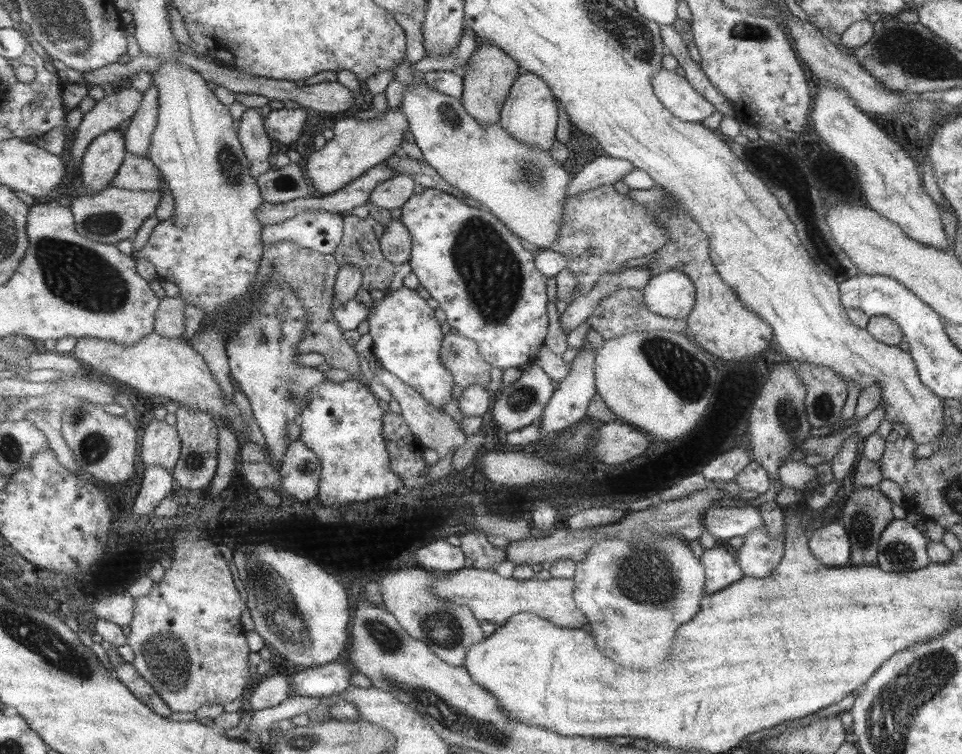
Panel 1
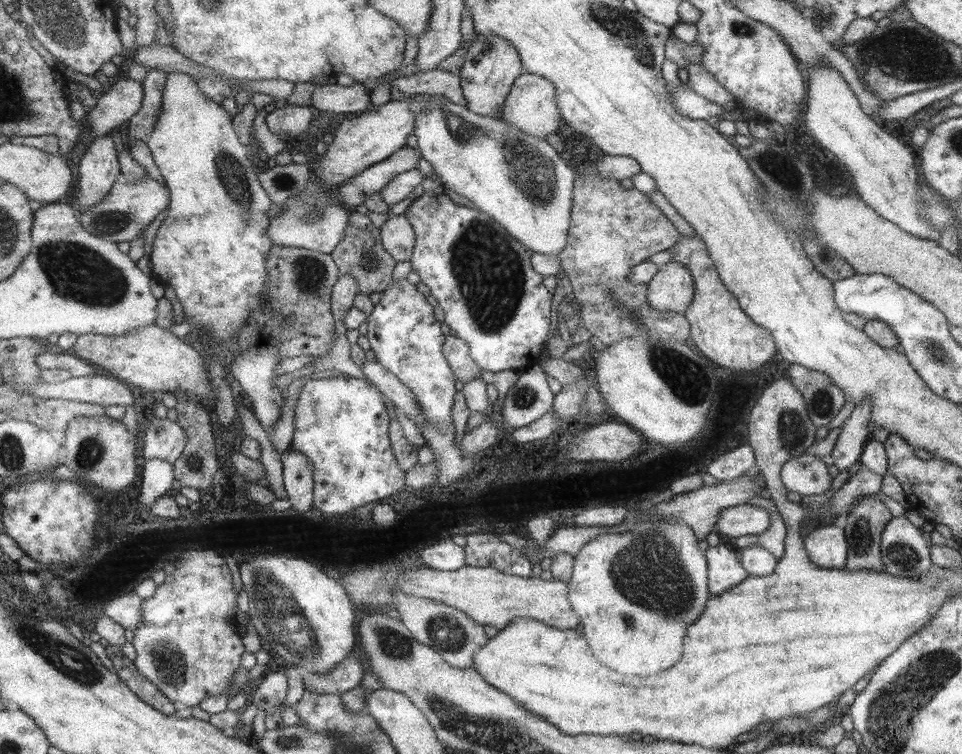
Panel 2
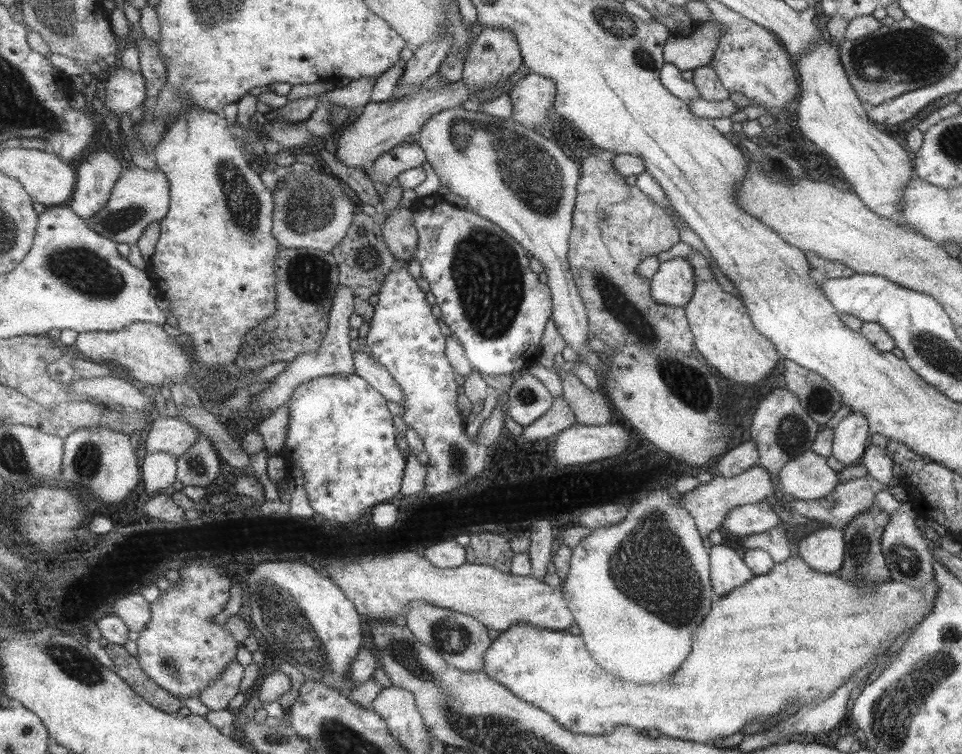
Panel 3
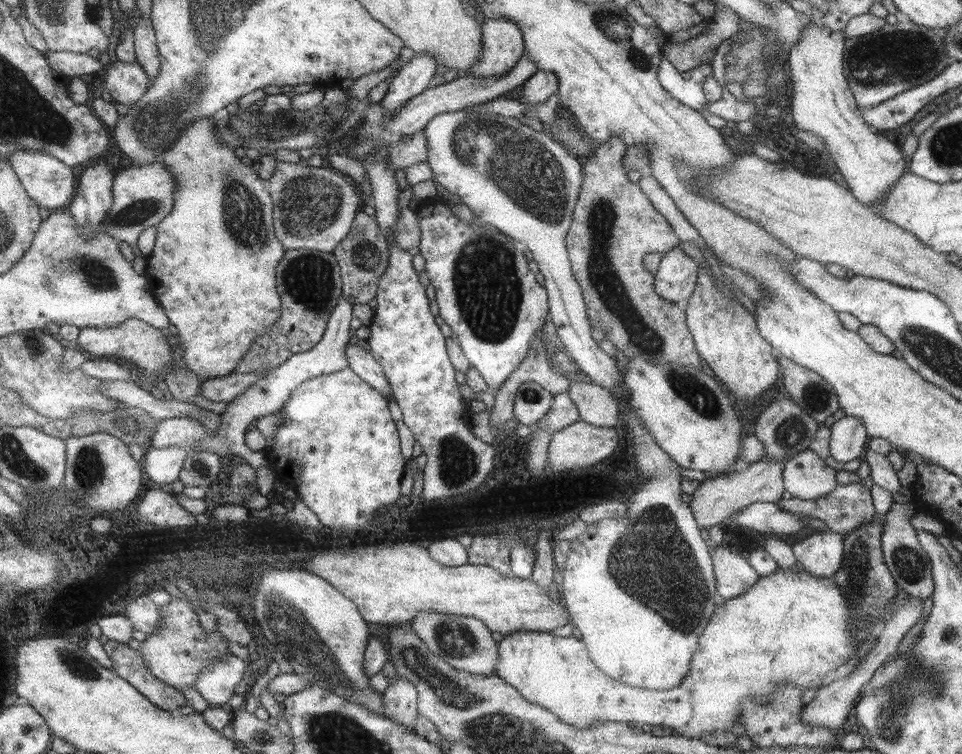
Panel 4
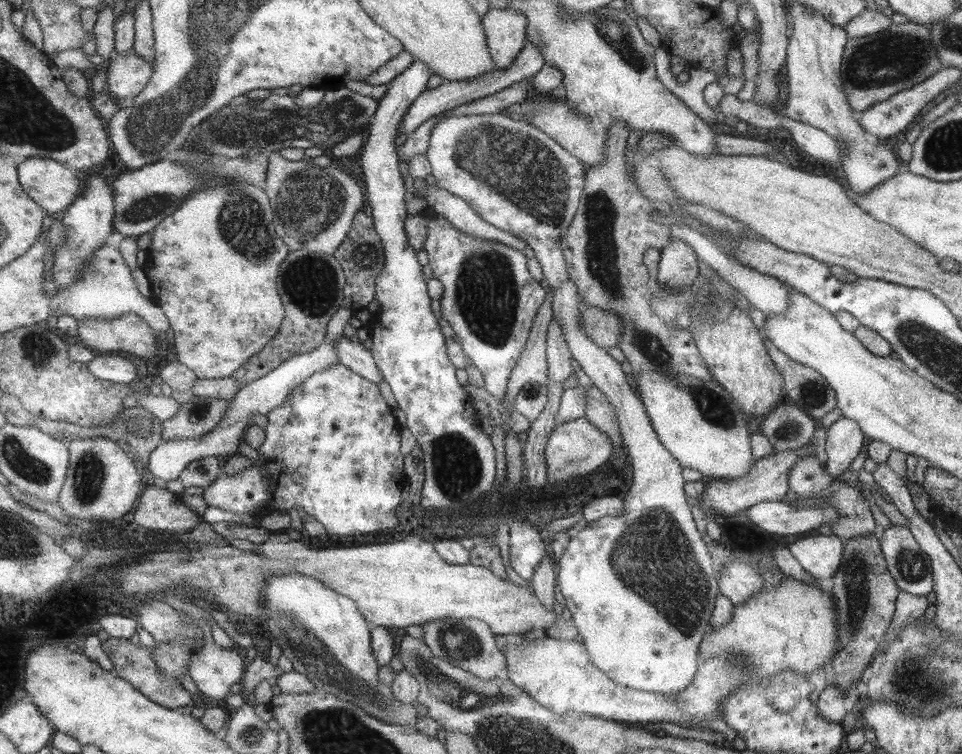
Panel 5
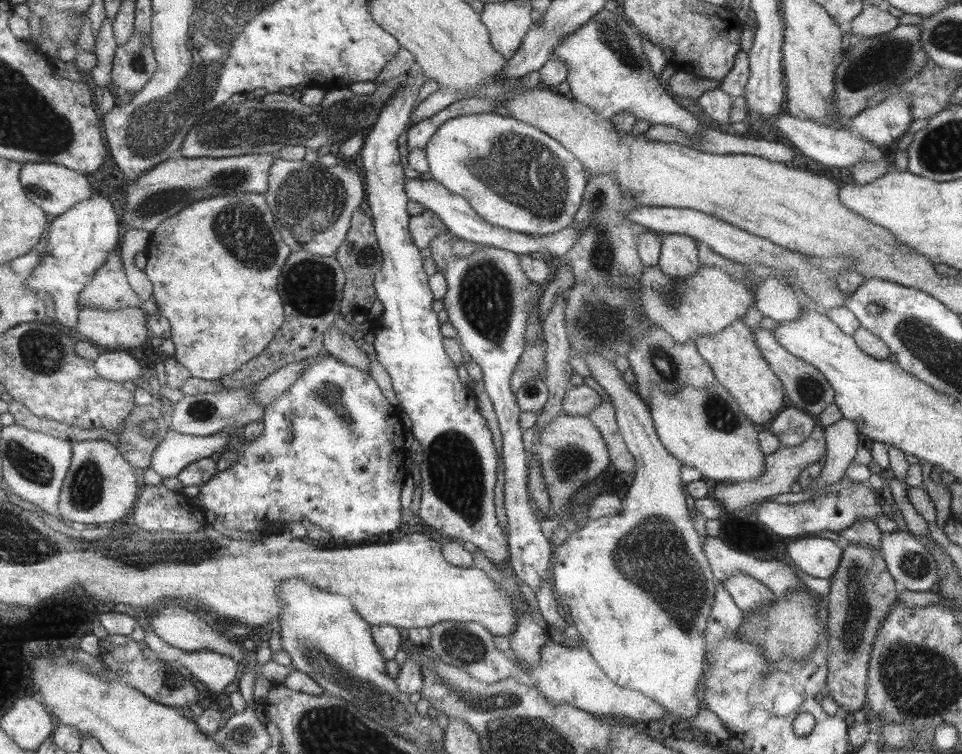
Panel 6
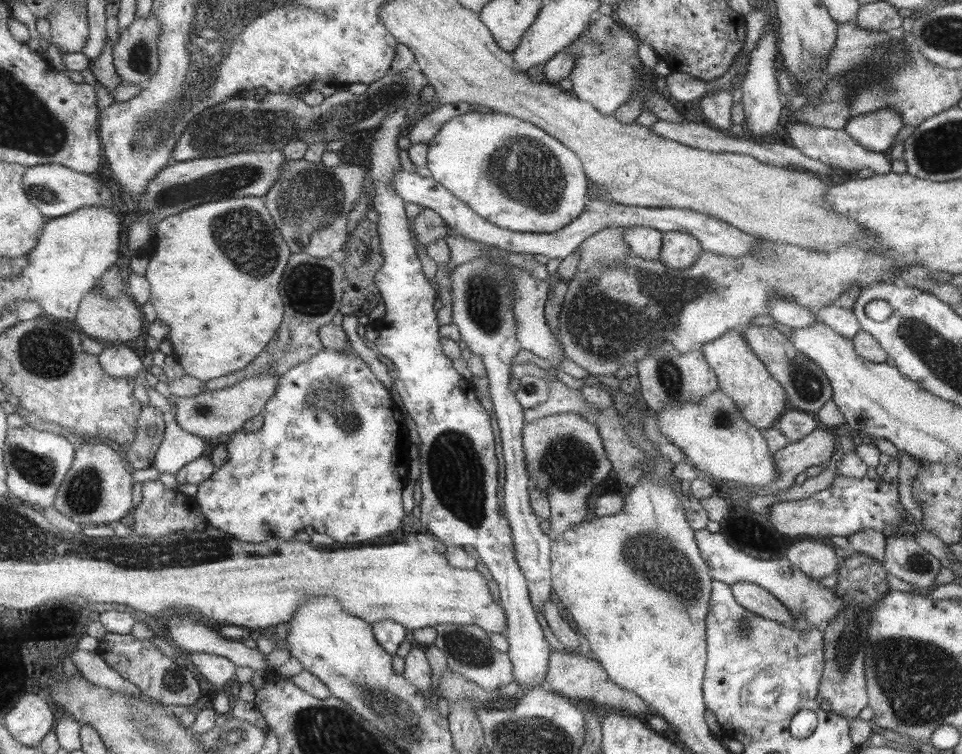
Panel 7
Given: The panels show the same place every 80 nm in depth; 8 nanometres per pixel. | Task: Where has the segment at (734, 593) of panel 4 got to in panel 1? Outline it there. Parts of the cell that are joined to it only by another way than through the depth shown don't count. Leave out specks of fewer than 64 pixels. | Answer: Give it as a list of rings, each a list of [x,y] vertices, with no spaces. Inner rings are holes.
[[[721,547],[704,550],[699,559],[701,564],[704,564],[706,594],[717,593],[744,576],[744,573],[737,568],[733,556],[727,554]]]

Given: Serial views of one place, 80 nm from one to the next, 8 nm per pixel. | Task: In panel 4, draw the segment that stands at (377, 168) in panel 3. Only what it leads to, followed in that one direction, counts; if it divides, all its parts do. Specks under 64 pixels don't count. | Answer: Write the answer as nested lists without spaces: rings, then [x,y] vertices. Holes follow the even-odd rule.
[[[422,130],[411,135],[409,141],[402,141],[394,145],[393,149],[386,150],[388,166],[395,170],[404,170],[404,167],[413,166],[426,160],[426,144],[423,141]]]

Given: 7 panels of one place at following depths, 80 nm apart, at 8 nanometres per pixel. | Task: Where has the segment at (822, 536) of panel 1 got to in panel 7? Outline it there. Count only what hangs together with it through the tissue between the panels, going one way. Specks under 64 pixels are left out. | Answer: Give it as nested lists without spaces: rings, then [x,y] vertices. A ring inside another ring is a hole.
[[[803,539],[788,546],[785,554],[789,563],[800,568],[809,578],[818,580],[835,572],[837,556],[833,548],[814,539]]]

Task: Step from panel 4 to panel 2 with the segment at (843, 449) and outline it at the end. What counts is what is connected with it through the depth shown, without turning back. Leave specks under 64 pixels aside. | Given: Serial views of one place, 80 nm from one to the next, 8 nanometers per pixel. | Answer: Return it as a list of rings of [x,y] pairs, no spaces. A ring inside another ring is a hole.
[[[865,399],[854,405],[851,415],[839,428],[832,453],[832,464],[838,472],[849,468],[859,460],[863,445],[870,438],[867,424],[870,418],[870,402]]]

